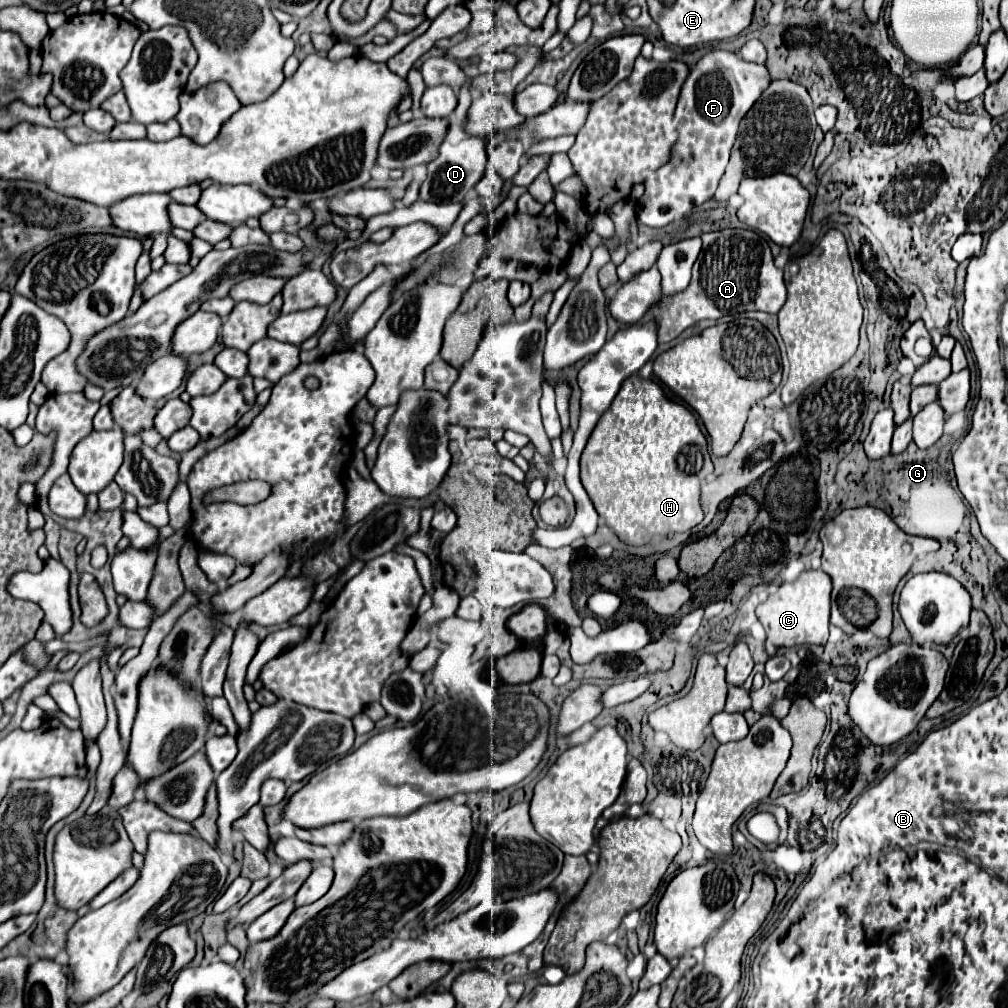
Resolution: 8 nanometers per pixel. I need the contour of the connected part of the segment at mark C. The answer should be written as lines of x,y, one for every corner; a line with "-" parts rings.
803,571
793,583
783,583
765,603
757,607
757,617
767,631
767,653
775,655
781,647
825,645
829,636
829,595
831,579
823,571

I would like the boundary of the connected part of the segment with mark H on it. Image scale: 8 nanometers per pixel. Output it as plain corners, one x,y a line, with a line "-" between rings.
631,375
623,381
621,391
609,411
603,413
603,419
599,419
599,427
591,433
581,455
581,483
589,499
607,527
627,545
643,545
655,533
667,535
695,529
703,521
699,485
711,471
713,463
707,453
707,441
693,413
685,405
667,399
659,383
641,379
639,375

